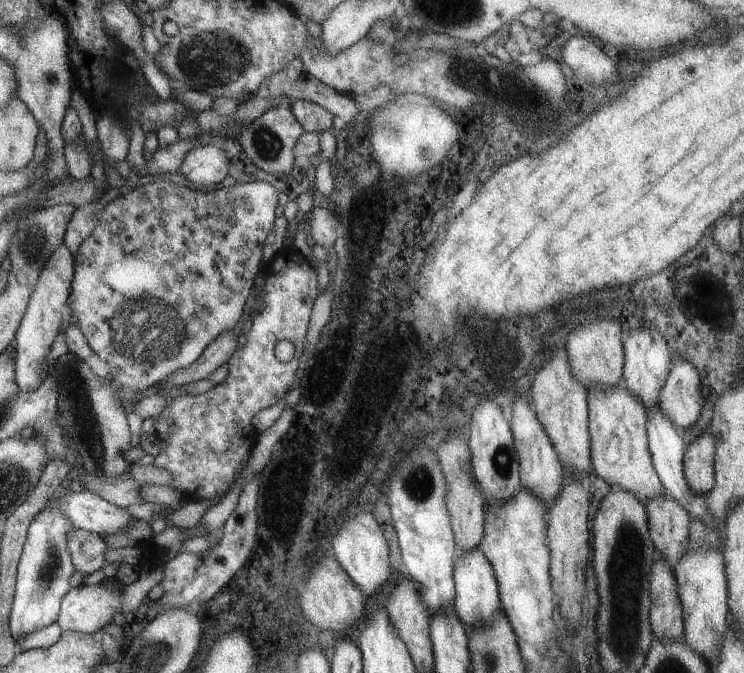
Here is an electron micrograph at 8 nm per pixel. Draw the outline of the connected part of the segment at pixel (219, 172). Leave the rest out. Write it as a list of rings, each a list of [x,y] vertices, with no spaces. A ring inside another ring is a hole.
[[[215,143],[194,148],[183,160],[179,172],[194,184],[216,185],[229,176],[230,164],[226,152]]]

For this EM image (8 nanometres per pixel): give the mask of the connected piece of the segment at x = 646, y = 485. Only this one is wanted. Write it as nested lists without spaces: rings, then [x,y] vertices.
[[[598,382],[587,388],[587,406],[592,471],[604,478],[610,486],[633,491],[644,504],[654,497],[664,496],[666,490],[654,469],[649,450],[647,408],[642,400],[623,385],[606,387]]]

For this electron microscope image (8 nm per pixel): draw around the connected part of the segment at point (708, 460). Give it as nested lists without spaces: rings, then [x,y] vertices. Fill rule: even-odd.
[[[704,432],[685,449],[684,471],[688,485],[695,493],[709,492],[715,484],[716,442]]]

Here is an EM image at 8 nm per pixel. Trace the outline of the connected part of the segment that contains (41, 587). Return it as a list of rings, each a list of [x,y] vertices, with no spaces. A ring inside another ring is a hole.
[[[44,508],[37,514],[35,520],[30,524],[28,537],[21,555],[15,583],[15,598],[11,609],[9,626],[15,641],[23,635],[41,630],[56,622],[62,598],[69,592],[70,577],[75,573],[71,557],[67,548],[67,533],[74,529],[73,525],[62,514],[55,509]]]

